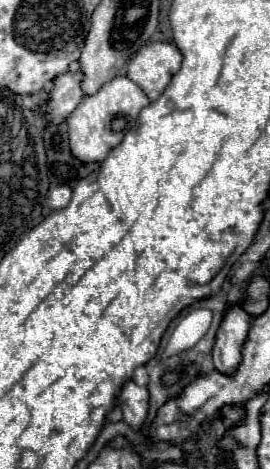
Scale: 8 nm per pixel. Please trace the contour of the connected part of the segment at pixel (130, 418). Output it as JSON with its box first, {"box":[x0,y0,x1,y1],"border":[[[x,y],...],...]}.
{"box":[118,381,148,429],"border":[[[128,381],[118,395],[118,405],[122,409],[124,421],[134,429],[140,429],[148,415],[148,389]]]}

